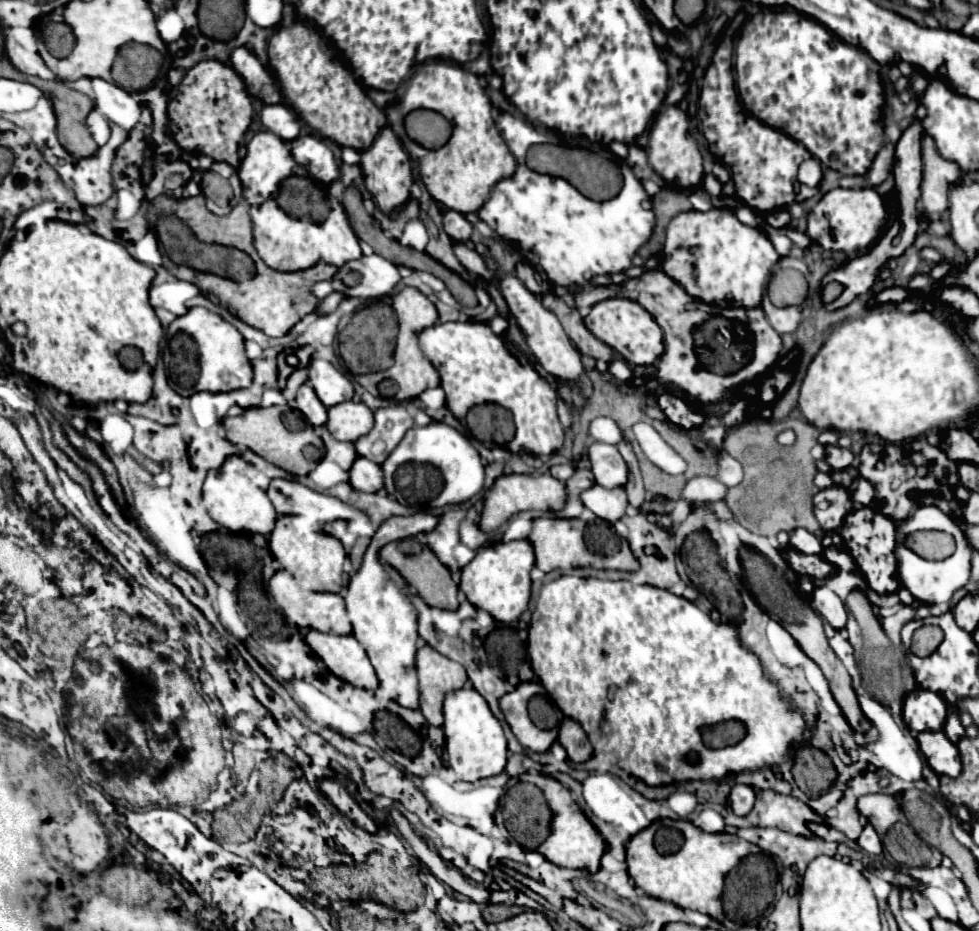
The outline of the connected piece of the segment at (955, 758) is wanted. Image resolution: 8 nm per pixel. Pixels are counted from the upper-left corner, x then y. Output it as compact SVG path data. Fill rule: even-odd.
M923 732L917 736L917 742L933 772L951 778L961 774L963 764L961 764L959 748L945 736L945 732Z

